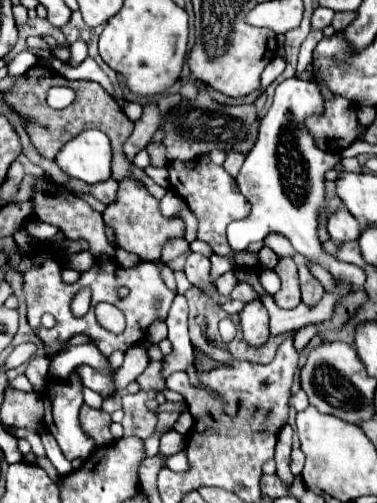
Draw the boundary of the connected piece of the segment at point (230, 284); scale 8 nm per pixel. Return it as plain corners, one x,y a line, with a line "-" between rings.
233,270
225,272
223,276
219,276
219,278
215,280
217,292
219,292
221,296
229,296
237,284
239,284
239,280
237,280
237,276
235,276
235,272
233,272

